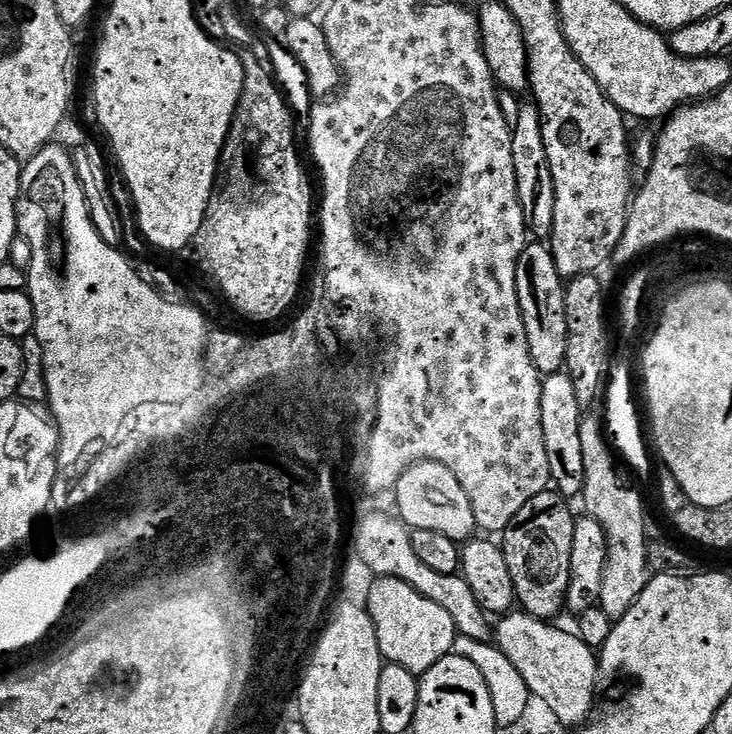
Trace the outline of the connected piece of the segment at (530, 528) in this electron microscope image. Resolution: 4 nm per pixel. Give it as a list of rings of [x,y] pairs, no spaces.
[[[549,490],[530,498],[502,533],[502,547],[510,578],[514,582],[516,604],[539,620],[555,621],[564,608],[572,584],[572,547],[577,517],[567,508],[565,497]]]

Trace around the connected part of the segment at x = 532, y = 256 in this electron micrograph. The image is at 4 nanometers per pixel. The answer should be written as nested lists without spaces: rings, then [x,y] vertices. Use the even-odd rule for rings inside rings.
[[[529,242],[518,258],[518,302],[524,315],[530,358],[541,374],[559,372],[565,367],[567,344],[565,281],[558,274],[551,247],[544,242]]]

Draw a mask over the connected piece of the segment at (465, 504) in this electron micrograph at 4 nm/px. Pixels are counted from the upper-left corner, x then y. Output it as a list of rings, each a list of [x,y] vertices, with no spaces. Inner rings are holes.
[[[419,460],[411,464],[398,478],[395,496],[395,511],[409,529],[438,530],[438,534],[446,534],[446,538],[457,542],[473,539],[477,531],[474,510],[470,506],[470,498],[466,498],[466,490],[462,490],[458,478],[454,478],[454,474],[450,474],[450,470],[438,462]]]

